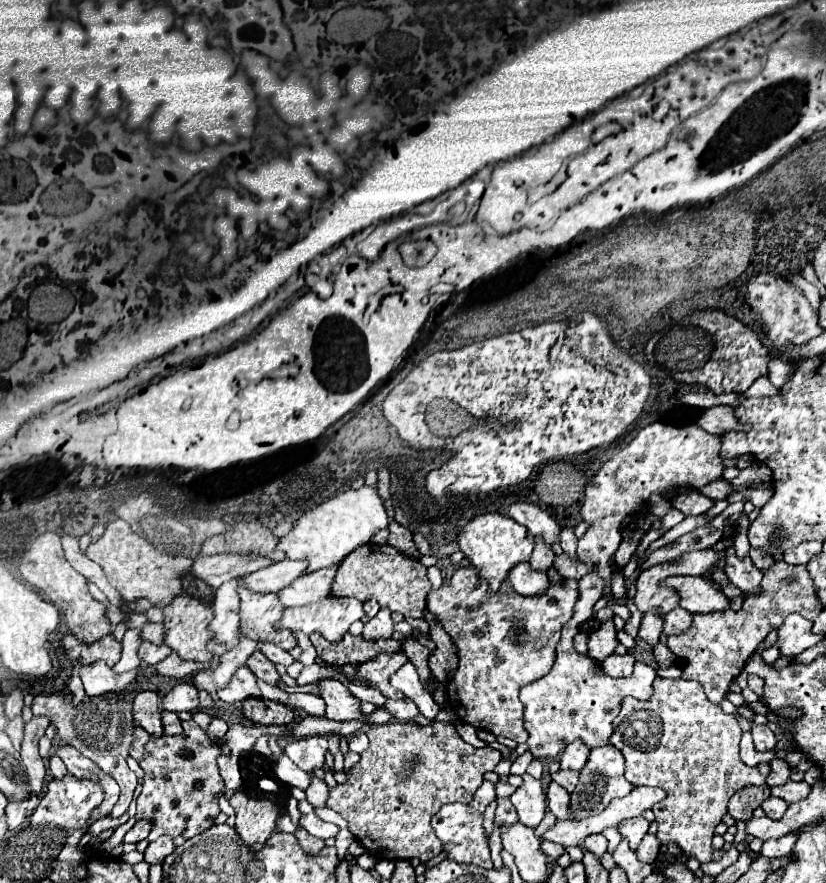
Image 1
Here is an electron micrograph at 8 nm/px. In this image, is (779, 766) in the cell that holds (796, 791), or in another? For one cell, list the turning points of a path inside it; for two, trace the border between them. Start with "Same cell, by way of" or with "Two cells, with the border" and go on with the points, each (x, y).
Two cells, with the border (771, 788), (774, 788), (775, 786), (784, 786), (784, 784), (788, 783), (788, 781), (790, 780)

